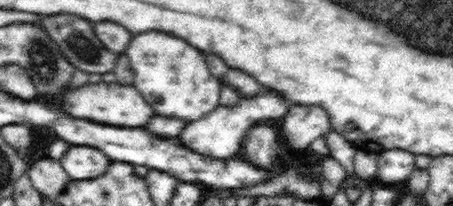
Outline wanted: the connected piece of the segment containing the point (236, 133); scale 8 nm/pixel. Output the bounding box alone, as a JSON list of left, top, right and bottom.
[178,89,289,159]

